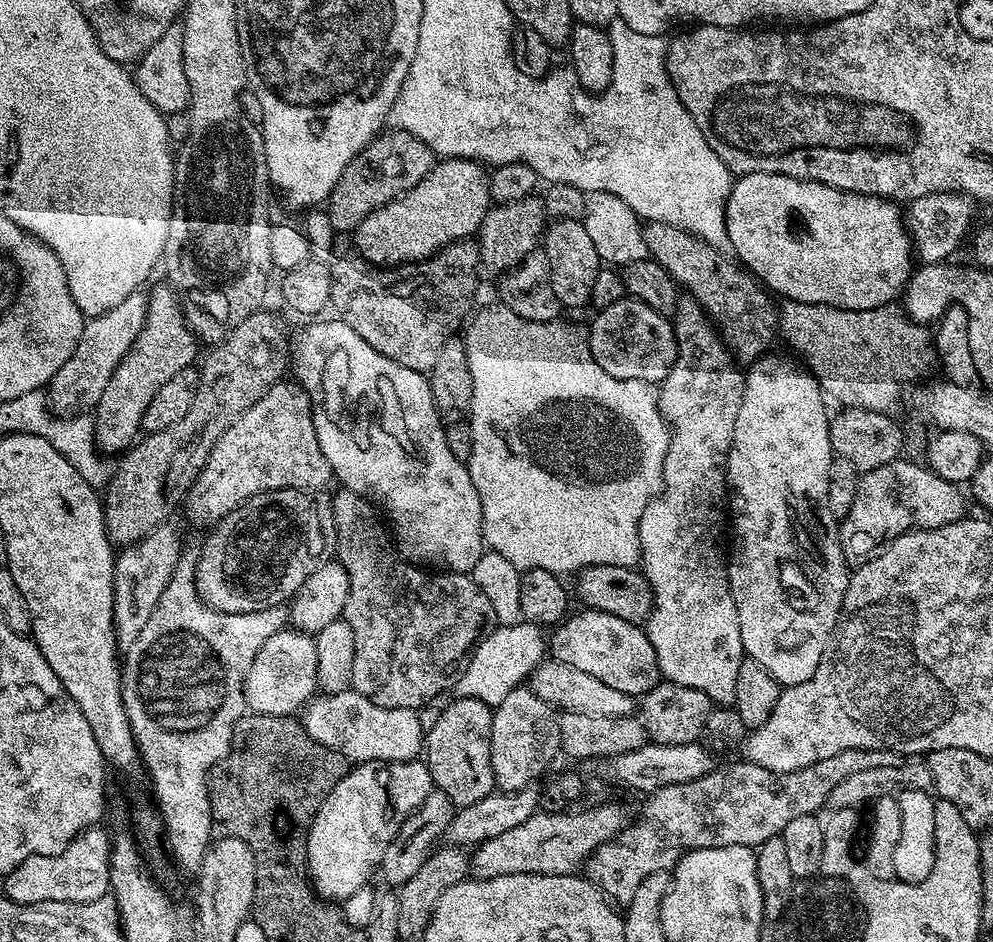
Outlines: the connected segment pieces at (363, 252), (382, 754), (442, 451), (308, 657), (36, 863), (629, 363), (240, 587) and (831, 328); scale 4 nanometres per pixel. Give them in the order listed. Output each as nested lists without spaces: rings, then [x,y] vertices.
[[[444,158],[433,163],[426,178],[422,178],[418,186],[410,189],[405,196],[400,196],[394,202],[374,210],[370,218],[362,218],[360,225],[354,229],[355,251],[363,260],[368,260],[372,264],[379,264],[382,268],[394,268],[401,264],[415,264],[430,258],[435,252],[440,252],[448,244],[475,237],[482,226],[482,218],[486,218],[493,203],[488,182],[485,165],[475,160]]]
[[[354,690],[317,695],[307,705],[302,723],[311,740],[317,740],[322,746],[338,750],[338,754],[342,754],[349,762],[365,764],[371,760],[414,760],[421,755],[426,744],[426,733],[420,728],[419,718],[413,709],[378,706],[370,702],[370,698]]]
[[[320,318],[315,322],[305,323],[308,325],[297,336],[295,333],[294,339],[290,344],[290,372],[291,375],[296,375],[293,376],[295,383],[300,384],[304,388],[314,405],[312,409],[314,431],[317,434],[318,445],[321,446],[322,452],[326,456],[326,462],[329,463],[333,477],[337,481],[340,479],[339,483],[343,487],[350,489],[351,492],[362,494],[367,500],[371,500],[373,504],[383,509],[383,511],[384,508],[388,511],[389,521],[387,520],[387,523],[390,525],[390,532],[394,537],[395,547],[409,564],[441,572],[471,573],[472,568],[478,562],[478,558],[486,550],[484,527],[482,526],[482,502],[478,498],[478,490],[474,490],[474,482],[468,473],[467,463],[454,458],[449,446],[447,446],[446,428],[444,424],[440,425],[442,416],[437,409],[434,398],[430,394],[427,375],[423,372],[410,370],[406,366],[398,366],[398,362],[378,354],[378,350],[374,350],[374,346],[370,346],[370,342],[364,341],[363,338],[358,338],[358,334],[354,334],[354,330],[350,330],[350,326],[343,324],[339,318],[324,319]]]
[[[279,632],[260,647],[250,670],[244,673],[244,703],[253,713],[262,716],[292,716],[317,695],[317,678],[318,650],[315,639],[306,632]]]
[[[100,826],[87,828],[68,843],[62,854],[26,858],[22,866],[18,866],[3,877],[3,895],[19,904],[33,904],[47,900],[85,904],[109,895],[112,883],[110,878],[112,840],[102,829]]]
[[[623,298],[613,305],[599,309],[597,315],[592,320],[592,329],[587,329],[588,345],[594,354],[594,362],[619,380],[641,380],[659,385],[661,380],[666,378],[666,374],[672,368],[673,362],[676,361],[676,334],[672,331],[669,317],[665,313],[654,310],[646,306],[640,300]]]
[[[278,489],[273,492],[259,493],[244,501],[242,506],[238,506],[230,514],[226,514],[224,519],[209,531],[213,532],[205,538],[204,549],[196,556],[196,589],[206,607],[226,614],[250,614],[267,608],[278,608],[285,602],[291,601],[302,586],[302,582],[306,582],[306,578],[310,578],[310,574],[314,574],[314,570],[318,570],[322,563],[320,551],[324,548],[324,532],[320,529],[320,512],[311,498],[313,497],[302,489]]]
[[[784,300],[781,305],[779,335],[788,339],[794,351],[804,355],[803,363],[820,383],[820,391],[825,397],[833,396],[837,405],[891,413],[900,400],[900,384],[923,381],[932,364],[934,368],[933,333],[892,312],[891,307],[842,310],[797,300]]]

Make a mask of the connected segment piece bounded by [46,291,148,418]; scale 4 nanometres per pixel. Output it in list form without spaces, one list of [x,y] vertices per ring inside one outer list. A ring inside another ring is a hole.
[[[143,291],[131,292],[122,298],[122,302],[118,302],[118,306],[106,310],[106,314],[91,317],[85,323],[74,354],[70,354],[62,370],[58,370],[46,386],[47,403],[57,417],[72,418],[85,410],[95,409],[98,398],[102,398],[102,390],[106,390],[106,382],[110,382],[114,370],[134,346],[146,322],[147,309],[147,295]]]

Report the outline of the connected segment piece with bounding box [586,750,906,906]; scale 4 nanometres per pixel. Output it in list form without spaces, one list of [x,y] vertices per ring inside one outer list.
[[[842,750],[842,754],[833,754],[814,766],[806,766],[793,772],[775,772],[766,770],[757,764],[739,762],[728,764],[725,768],[713,767],[702,778],[690,782],[678,782],[674,786],[662,786],[647,797],[644,804],[644,817],[640,821],[629,823],[628,827],[612,840],[607,840],[598,850],[594,850],[586,861],[586,876],[609,901],[626,906],[634,898],[638,886],[650,874],[671,870],[676,867],[685,852],[699,848],[717,848],[718,846],[746,846],[755,849],[766,838],[779,836],[790,823],[790,818],[802,818],[802,814],[816,814],[827,805],[830,790],[838,782],[850,778],[850,774],[859,774],[861,770],[875,770],[882,766],[902,766],[906,763],[903,752],[890,750]]]

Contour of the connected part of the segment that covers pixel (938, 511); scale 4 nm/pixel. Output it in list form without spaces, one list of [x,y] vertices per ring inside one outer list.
[[[897,458],[886,466],[878,466],[859,477],[853,505],[850,506],[849,512],[838,524],[840,549],[844,552],[845,560],[863,562],[887,548],[893,540],[898,539],[902,534],[921,528],[941,528],[952,524],[955,520],[965,519],[965,493],[957,485],[946,482],[938,473],[933,472],[931,467],[924,465],[923,468],[922,465],[915,464],[912,460],[904,459]]]

